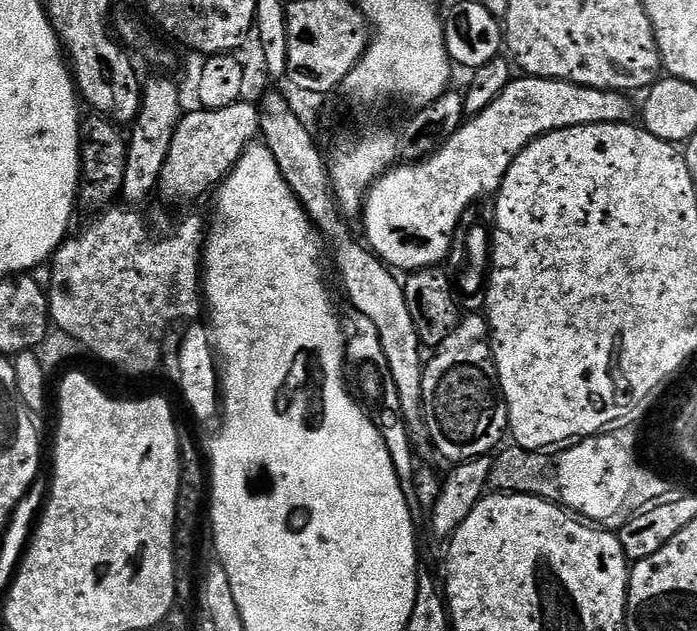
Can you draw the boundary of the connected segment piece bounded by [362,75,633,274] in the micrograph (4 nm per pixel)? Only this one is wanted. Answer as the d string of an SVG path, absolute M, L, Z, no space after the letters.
M529 75L513 79L506 90L502 90L502 94L498 94L498 98L494 98L494 102L486 106L486 110L461 124L459 130L433 156L415 162L397 163L368 189L362 209L364 232L368 235L367 247L389 268L404 274L443 265L443 260L452 248L452 235L455 234L460 219L467 214L468 207L483 196L491 197L499 192L500 184L506 178L506 170L510 170L514 158L529 142L547 132L563 128L631 121L632 104L628 100L631 99L623 92L607 92L605 88L591 88L565 80L544 80L540 76Z

